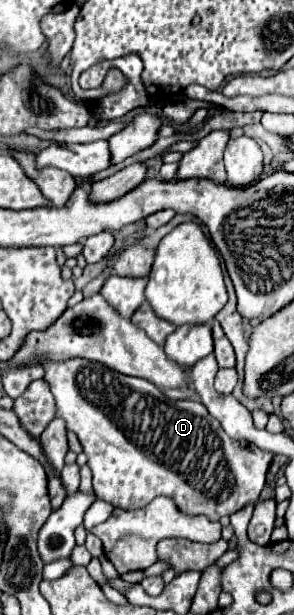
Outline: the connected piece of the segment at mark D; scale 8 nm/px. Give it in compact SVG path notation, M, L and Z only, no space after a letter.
M74 358L66 362L44 362L42 366L46 370L44 380L50 384L56 398L56 416L78 436L84 454L88 456L98 498L124 510L136 510L164 494L178 504L180 512L190 516L204 514L210 520L220 520L222 516L230 516L244 506L258 502L272 452L260 450L254 444L242 446L238 440L228 438L218 420L214 420L198 400L168 400L162 390L148 380L120 374L92 360Z

